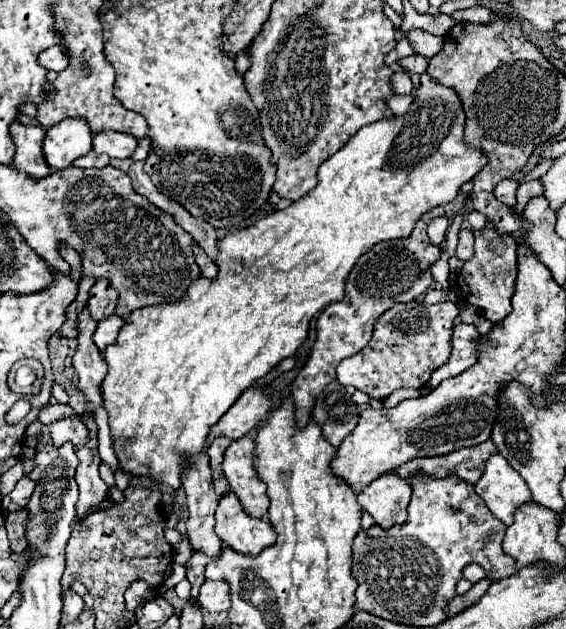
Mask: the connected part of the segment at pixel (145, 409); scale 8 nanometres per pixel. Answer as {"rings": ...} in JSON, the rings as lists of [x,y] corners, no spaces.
{"rings":[[[426,73],[420,75],[420,85],[414,91],[414,101],[410,105],[410,111],[406,115],[396,115],[396,117],[384,119],[384,121],[380,119],[372,125],[362,127],[358,131],[358,135],[354,135],[338,153],[334,153],[328,161],[324,161],[320,165],[316,189],[306,193],[302,199],[298,199],[290,207],[262,217],[258,221],[258,225],[250,225],[246,229],[232,231],[224,239],[220,239],[218,241],[218,257],[214,261],[218,265],[216,279],[206,279],[200,275],[200,279],[196,279],[196,283],[192,283],[188,287],[188,295],[184,299],[178,299],[176,303],[164,303],[160,307],[142,307],[140,311],[132,311],[132,315],[126,319],[124,327],[118,333],[116,345],[110,345],[104,353],[104,361],[108,363],[108,375],[102,381],[102,397],[104,397],[104,407],[108,409],[108,417],[110,417],[108,421],[110,421],[114,453],[120,461],[120,467],[126,473],[152,477],[152,479],[158,479],[160,483],[168,483],[168,485],[180,485],[180,473],[184,469],[184,459],[188,455],[204,451],[204,441],[206,441],[212,425],[218,423],[218,419],[228,411],[228,407],[232,407],[232,403],[256,379],[264,377],[282,359],[292,357],[296,353],[296,349],[306,341],[310,321],[318,311],[322,311],[330,303],[344,299],[344,283],[346,283],[352,267],[356,265],[356,261],[360,259],[360,255],[364,255],[364,251],[370,251],[380,241],[408,237],[412,233],[416,221],[424,213],[428,213],[430,209],[434,209],[438,205],[454,201],[460,187],[466,181],[470,181],[488,163],[486,155],[480,149],[464,143],[464,123],[466,123],[466,115],[464,115],[464,109],[460,107],[460,97],[456,97],[456,91],[452,91],[452,87],[444,87],[442,83],[436,83]]]}

